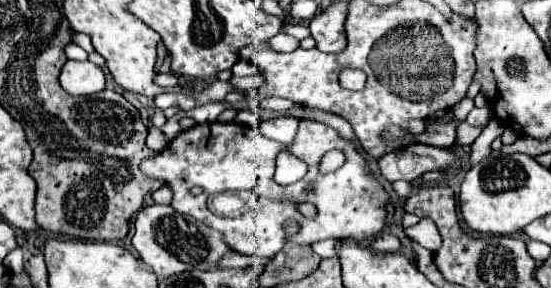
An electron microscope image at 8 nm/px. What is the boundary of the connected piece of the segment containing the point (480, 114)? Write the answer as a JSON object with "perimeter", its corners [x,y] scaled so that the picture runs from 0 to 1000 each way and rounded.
{"perimeter":[[[882,368],[882,375],[860,375],[860,382],[849,396],[846,424],[857,431],[857,438],[878,438],[878,431],[886,431],[889,410],[893,410],[893,382],[889,382],[886,368]]]}

